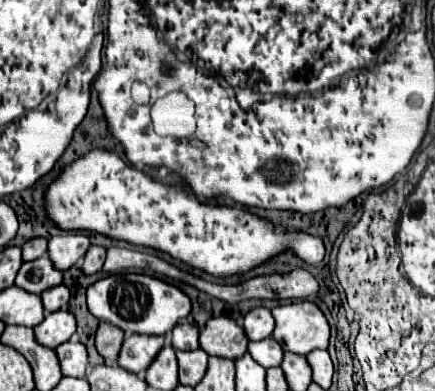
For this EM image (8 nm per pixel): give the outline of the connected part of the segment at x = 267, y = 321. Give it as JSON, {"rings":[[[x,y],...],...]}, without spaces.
{"rings":[[[254,307],[244,315],[244,331],[250,341],[260,341],[274,331],[274,319],[270,309],[266,307]]]}

